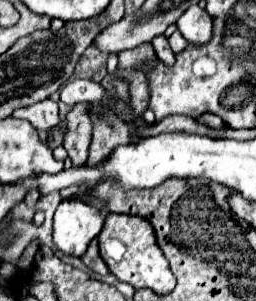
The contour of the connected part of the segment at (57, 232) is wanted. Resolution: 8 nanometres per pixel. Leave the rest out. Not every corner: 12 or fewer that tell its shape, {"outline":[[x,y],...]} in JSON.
{"outline":[[82,200],[54,214],[54,246],[82,256],[104,218]]}

